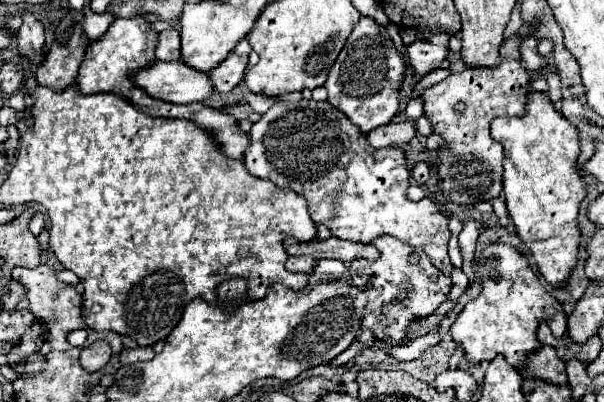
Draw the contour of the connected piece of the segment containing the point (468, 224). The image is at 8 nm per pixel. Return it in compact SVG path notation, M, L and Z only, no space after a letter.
M467 218L463 222L463 230L459 234L459 246L461 246L461 254L463 254L463 272L467 274L469 280L475 280L475 274L471 270L471 262L473 262L477 236L479 236L479 224L473 218Z

